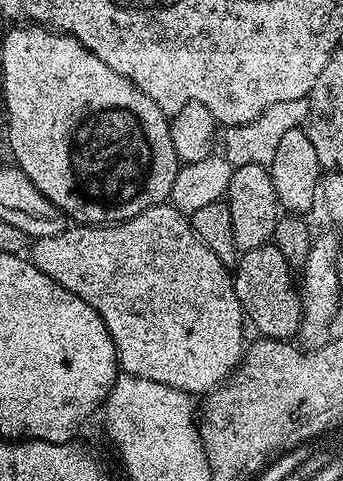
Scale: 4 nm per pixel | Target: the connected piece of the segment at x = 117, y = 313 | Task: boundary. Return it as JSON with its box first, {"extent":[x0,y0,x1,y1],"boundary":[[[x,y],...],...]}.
{"extent":[31,203,243,395],"boundary":[[[172,203],[155,205],[129,220],[115,225],[94,227],[74,224],[72,227],[66,227],[59,235],[38,237],[31,245],[31,260],[35,267],[39,267],[39,271],[43,271],[43,275],[55,279],[55,283],[59,283],[67,291],[79,295],[79,299],[86,301],[101,316],[117,348],[117,364],[121,373],[151,379],[155,383],[163,383],[167,387],[182,389],[190,395],[198,395],[197,393],[205,395],[216,389],[217,386],[228,382],[242,362],[241,321],[243,325],[243,314],[239,299],[233,290],[233,278],[230,270],[223,263],[219,263],[219,259],[215,259],[215,251],[211,251],[211,247],[204,245],[195,235],[190,218],[179,212]]]}

